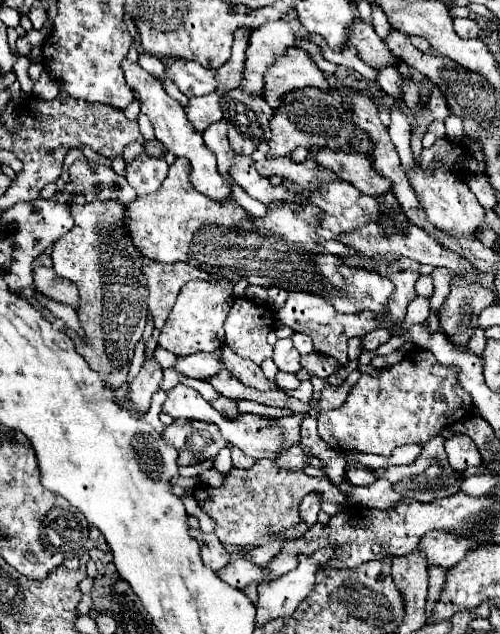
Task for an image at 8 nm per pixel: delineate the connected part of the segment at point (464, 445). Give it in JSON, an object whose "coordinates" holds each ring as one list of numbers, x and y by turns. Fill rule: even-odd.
{"coordinates":[[462,433,452,435,446,441,446,453,448,453,450,467,456,469,456,471,464,471,466,467,484,463,484,459,482,459,478,447,474,445,474,441,468,435,462,435]]}

